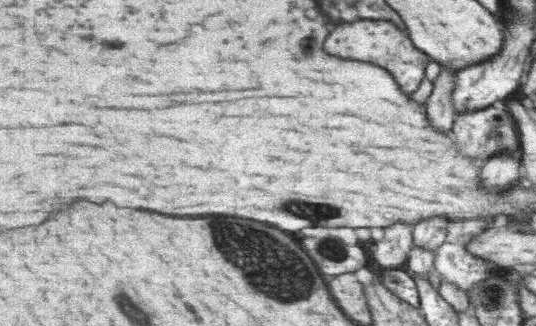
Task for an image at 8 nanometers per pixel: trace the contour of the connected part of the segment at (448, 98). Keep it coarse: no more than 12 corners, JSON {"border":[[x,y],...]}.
{"border":[[442,67],[427,99],[439,130],[456,121],[453,93],[461,70]]}

